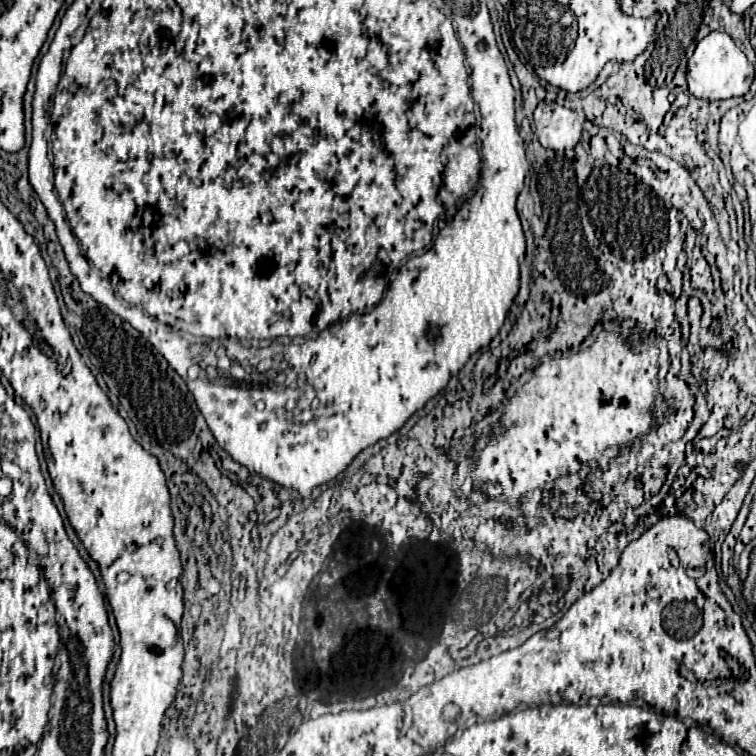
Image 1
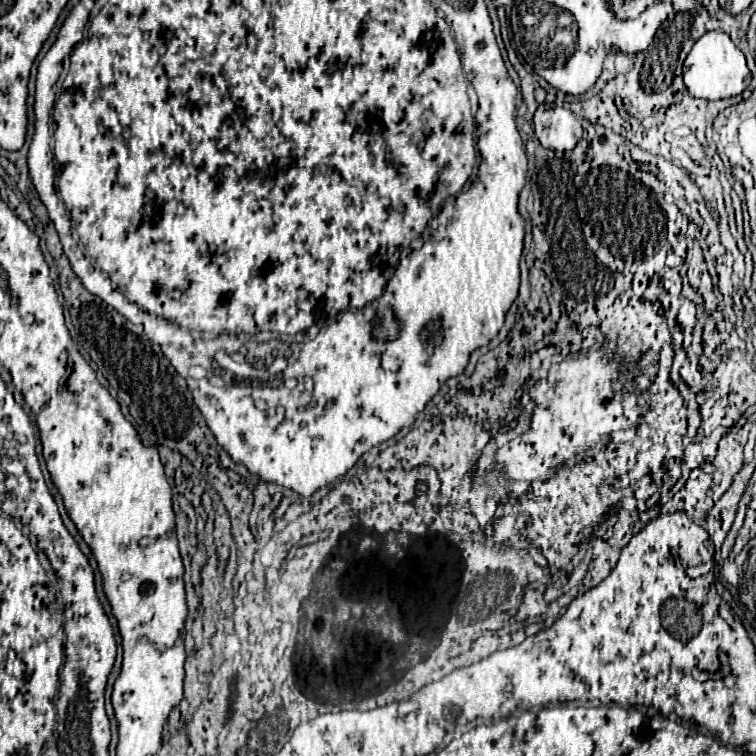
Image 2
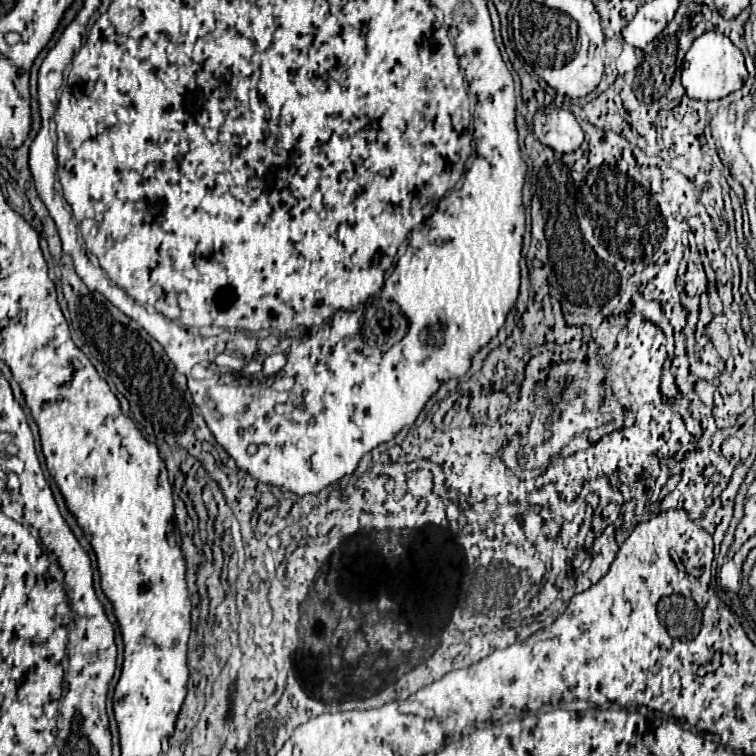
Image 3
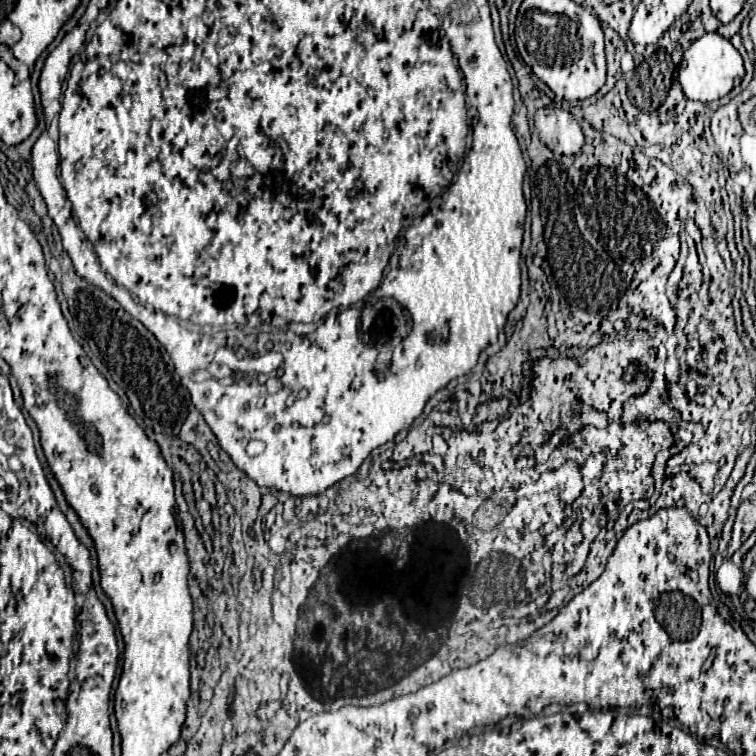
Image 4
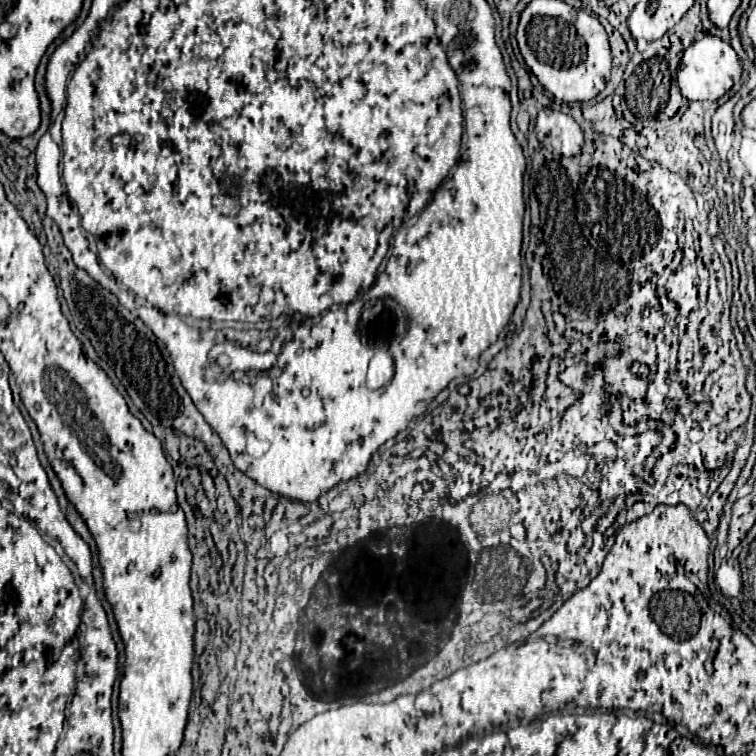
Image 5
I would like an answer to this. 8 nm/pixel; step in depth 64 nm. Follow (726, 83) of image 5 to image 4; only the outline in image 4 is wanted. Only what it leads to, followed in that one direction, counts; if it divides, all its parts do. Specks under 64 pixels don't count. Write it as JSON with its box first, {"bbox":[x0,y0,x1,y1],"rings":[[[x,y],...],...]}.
{"bbox":[678,32,744,102],"rings":[[[708,32],[698,38],[686,52],[678,66],[678,82],[690,100],[712,102],[726,96],[734,86],[738,86],[744,78],[744,64],[738,50],[716,32]]]}

